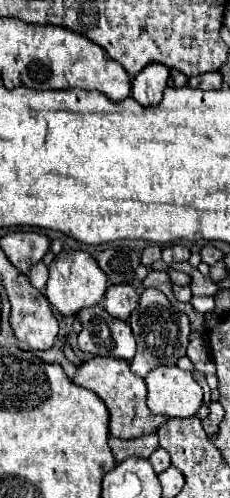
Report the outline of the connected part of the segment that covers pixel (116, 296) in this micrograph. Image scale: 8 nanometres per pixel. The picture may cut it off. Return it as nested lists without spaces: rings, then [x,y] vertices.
[[[115,284],[107,288],[103,308],[109,312],[109,316],[127,320],[131,312],[137,308],[137,302],[139,302],[139,296],[129,284]]]

